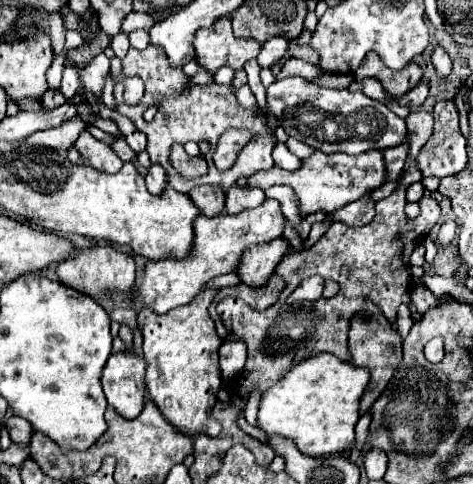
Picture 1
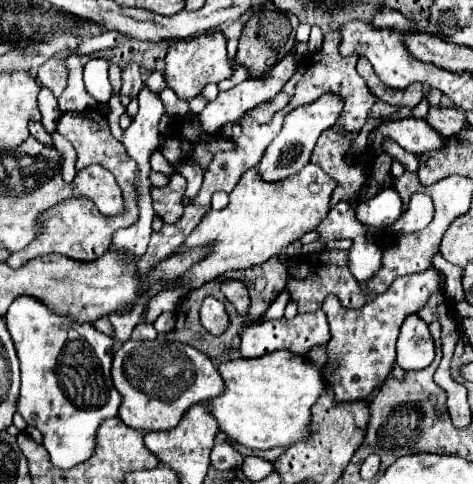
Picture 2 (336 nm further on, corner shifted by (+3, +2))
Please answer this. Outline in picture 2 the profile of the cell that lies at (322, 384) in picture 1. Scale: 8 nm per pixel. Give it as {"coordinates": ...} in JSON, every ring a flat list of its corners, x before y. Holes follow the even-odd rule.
{"coordinates":[[287,351,267,353,255,359,233,359,217,367,225,389,219,397,209,399,209,413,215,417,219,431,235,443,249,449,289,447,309,433,311,405,325,389,321,373]]}

